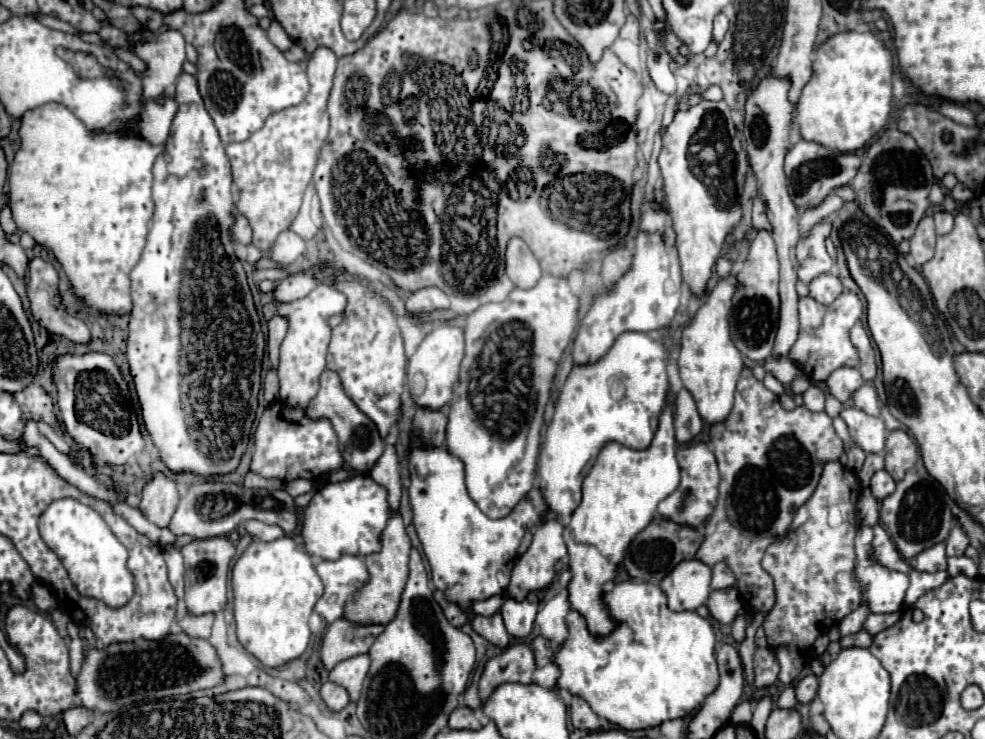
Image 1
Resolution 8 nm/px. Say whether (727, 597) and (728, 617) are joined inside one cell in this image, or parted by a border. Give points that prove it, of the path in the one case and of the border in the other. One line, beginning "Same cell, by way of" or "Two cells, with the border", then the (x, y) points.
Same cell, by way of (726, 607)

